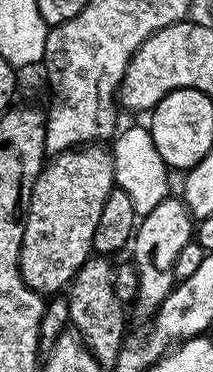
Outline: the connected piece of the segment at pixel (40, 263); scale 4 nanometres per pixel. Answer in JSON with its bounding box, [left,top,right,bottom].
[19,144,113,295]

